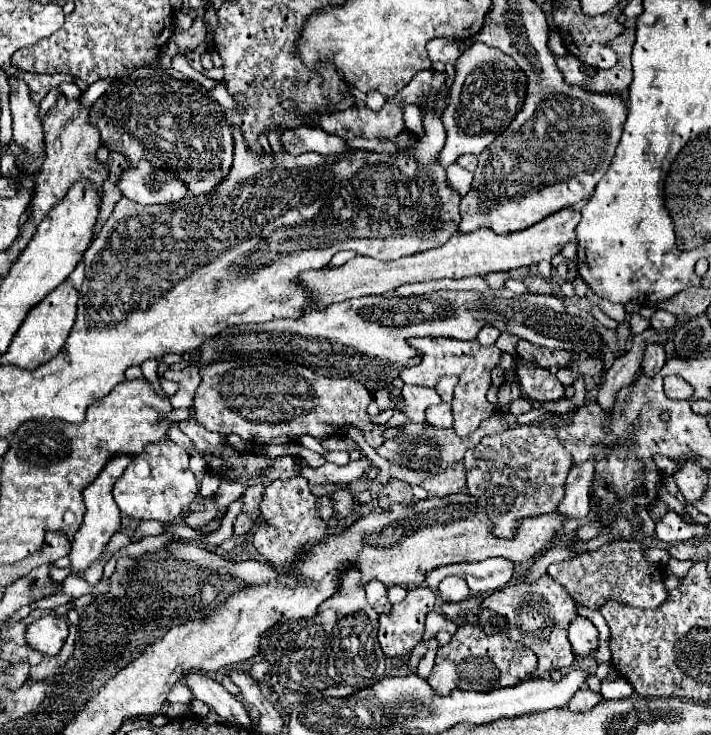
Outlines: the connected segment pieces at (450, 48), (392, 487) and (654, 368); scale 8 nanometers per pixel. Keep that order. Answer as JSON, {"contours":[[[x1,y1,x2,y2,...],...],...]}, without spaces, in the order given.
{"contours":[[[433,39,427,43,427,51,431,61,441,61,443,65,455,65,461,57,457,39]],[[389,479,387,485,381,487,381,495,379,495,379,507,383,511,387,511,393,503,413,503,415,497,411,493,411,485,399,479]],[[647,345,645,347,645,355,643,355,643,363,641,369,645,375,655,375,659,373,659,369,665,363,665,349,661,345]]]}

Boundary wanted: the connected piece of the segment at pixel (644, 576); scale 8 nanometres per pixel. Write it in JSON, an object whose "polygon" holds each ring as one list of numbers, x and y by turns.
{"polygon":[[613,541,595,551,585,551,577,559,553,563,547,569,547,575,559,581,573,597,575,603,591,609,603,607,607,601,619,601,633,607,655,609,667,601,669,591,665,587,665,567,655,565,645,559,645,547,639,541]]}

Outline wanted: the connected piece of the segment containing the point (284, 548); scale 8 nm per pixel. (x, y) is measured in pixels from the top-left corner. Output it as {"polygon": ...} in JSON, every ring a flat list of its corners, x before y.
{"polygon":[[301,475,269,483,263,493,263,501,259,503,259,513,261,517,253,531,253,545,267,563,279,569,293,569,307,543,323,541,329,535,329,525,317,511,317,497,311,493,307,479]]}

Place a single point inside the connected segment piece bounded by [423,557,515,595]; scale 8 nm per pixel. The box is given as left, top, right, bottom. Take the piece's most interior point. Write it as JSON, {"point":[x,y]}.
{"point":[487,576]}

